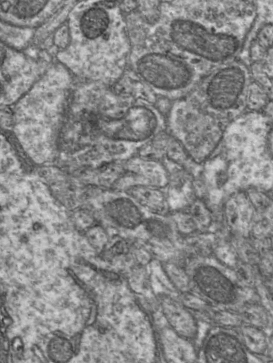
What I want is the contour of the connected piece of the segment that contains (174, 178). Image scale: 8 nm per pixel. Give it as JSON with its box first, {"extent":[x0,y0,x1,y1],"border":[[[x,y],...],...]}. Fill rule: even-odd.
{"extent":[164,157,202,214],"border":[[[187,157],[183,167],[185,170],[169,174],[169,183],[164,189],[168,214],[185,211],[196,199],[193,180],[200,178],[202,164],[198,164],[192,158]]]}

